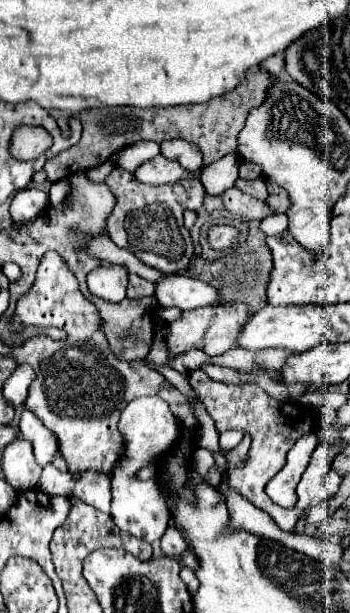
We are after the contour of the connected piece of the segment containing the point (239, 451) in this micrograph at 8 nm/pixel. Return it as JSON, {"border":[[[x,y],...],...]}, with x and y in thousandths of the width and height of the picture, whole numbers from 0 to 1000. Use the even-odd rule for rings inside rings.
{"border":[[[697,710],[697,716],[686,719],[686,726],[674,726],[674,729],[651,734],[651,739],[643,742],[649,763],[689,762],[700,757],[717,719],[714,710]]]}

